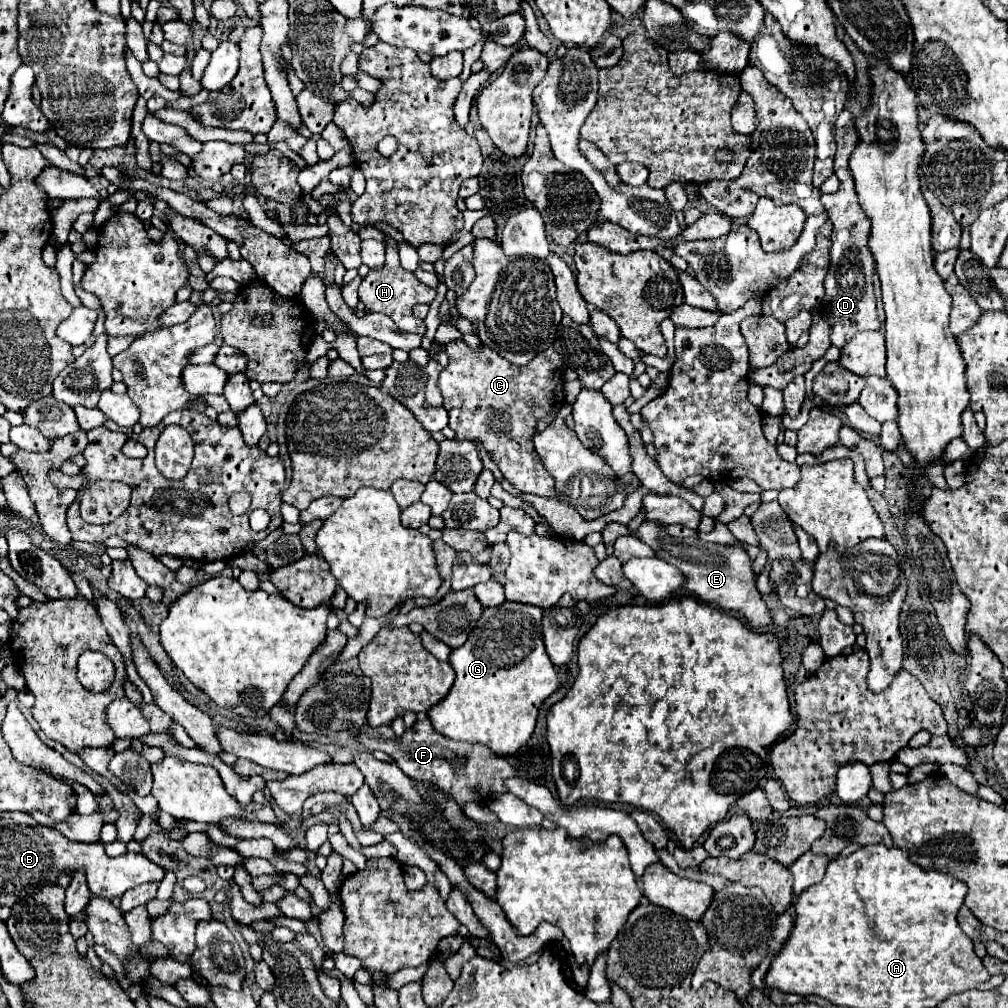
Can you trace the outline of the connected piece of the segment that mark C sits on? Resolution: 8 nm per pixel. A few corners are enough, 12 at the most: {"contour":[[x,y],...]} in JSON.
{"contour":[[449,341],[439,375],[457,439],[521,493],[557,497],[533,435],[563,395],[549,347],[529,365]]}

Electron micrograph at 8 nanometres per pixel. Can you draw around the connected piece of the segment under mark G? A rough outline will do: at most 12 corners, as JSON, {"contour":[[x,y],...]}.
{"contour":[[541,607],[483,611],[437,733],[511,755],[559,687]]}

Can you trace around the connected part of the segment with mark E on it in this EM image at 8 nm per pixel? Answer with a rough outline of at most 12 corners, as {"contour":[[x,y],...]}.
{"contour":[[637,537],[687,575],[685,589],[753,627],[773,625],[745,549]]}

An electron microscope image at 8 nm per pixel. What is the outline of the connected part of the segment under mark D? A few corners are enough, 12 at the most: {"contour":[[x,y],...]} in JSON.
{"contour":[[849,157],[821,203],[833,223],[819,313],[843,347],[877,331],[869,217]]}

